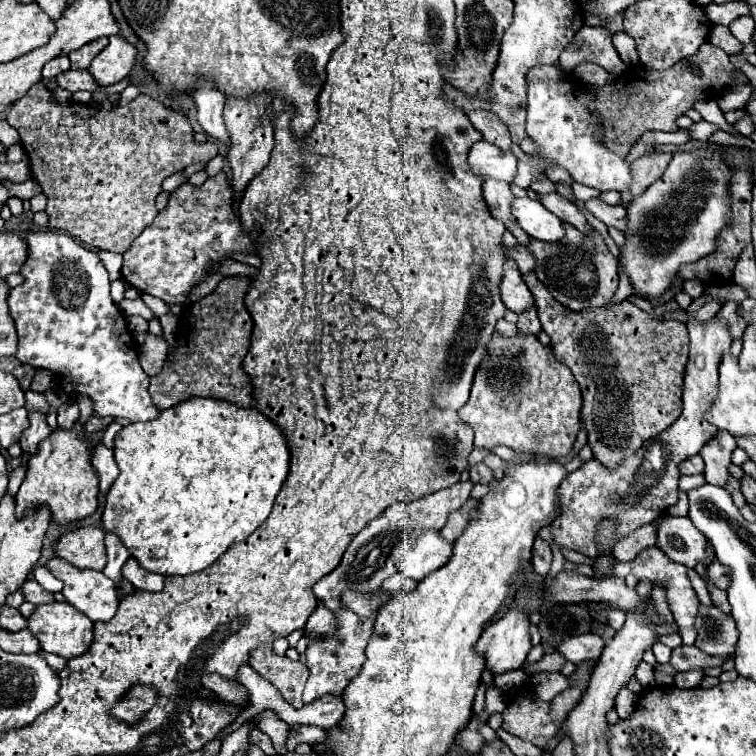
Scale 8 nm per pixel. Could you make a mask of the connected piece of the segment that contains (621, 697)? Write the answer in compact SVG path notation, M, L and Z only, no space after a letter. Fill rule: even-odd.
M622 688L622 692L618 692L618 696L616 696L614 708L620 718L626 718L636 708L636 694L630 692L628 688Z

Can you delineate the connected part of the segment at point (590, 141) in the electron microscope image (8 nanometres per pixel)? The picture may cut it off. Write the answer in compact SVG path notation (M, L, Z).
M534 80L528 84L528 102L526 132L538 144L540 156L544 158L544 168L526 166L526 162L518 162L518 174L514 176L514 184L520 188L528 188L534 180L544 176L548 166L562 166L570 172L576 182L592 186L600 192L604 190L626 190L632 182L630 166L624 158L616 156L612 150L604 146L604 142L596 136L596 124L600 124L596 112L596 100L586 90L578 90L574 94L572 80L560 82L544 82Z

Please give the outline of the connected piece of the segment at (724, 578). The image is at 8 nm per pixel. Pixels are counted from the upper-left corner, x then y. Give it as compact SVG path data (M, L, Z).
M714 560L710 566L708 566L708 580L714 584L714 586L718 586L718 588L722 588L722 590L726 590L728 588L728 584L730 584L730 570L728 568L722 568L722 564L718 564L718 560Z

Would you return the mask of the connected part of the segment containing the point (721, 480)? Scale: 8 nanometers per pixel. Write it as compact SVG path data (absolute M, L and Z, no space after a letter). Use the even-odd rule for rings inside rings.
M718 430L718 436L714 436L714 440L708 440L702 446L700 456L706 464L706 470L704 470L706 482L710 482L714 486L726 484L726 480L730 476L730 472L728 472L730 456L732 456L734 448L736 448L736 438L726 430Z

